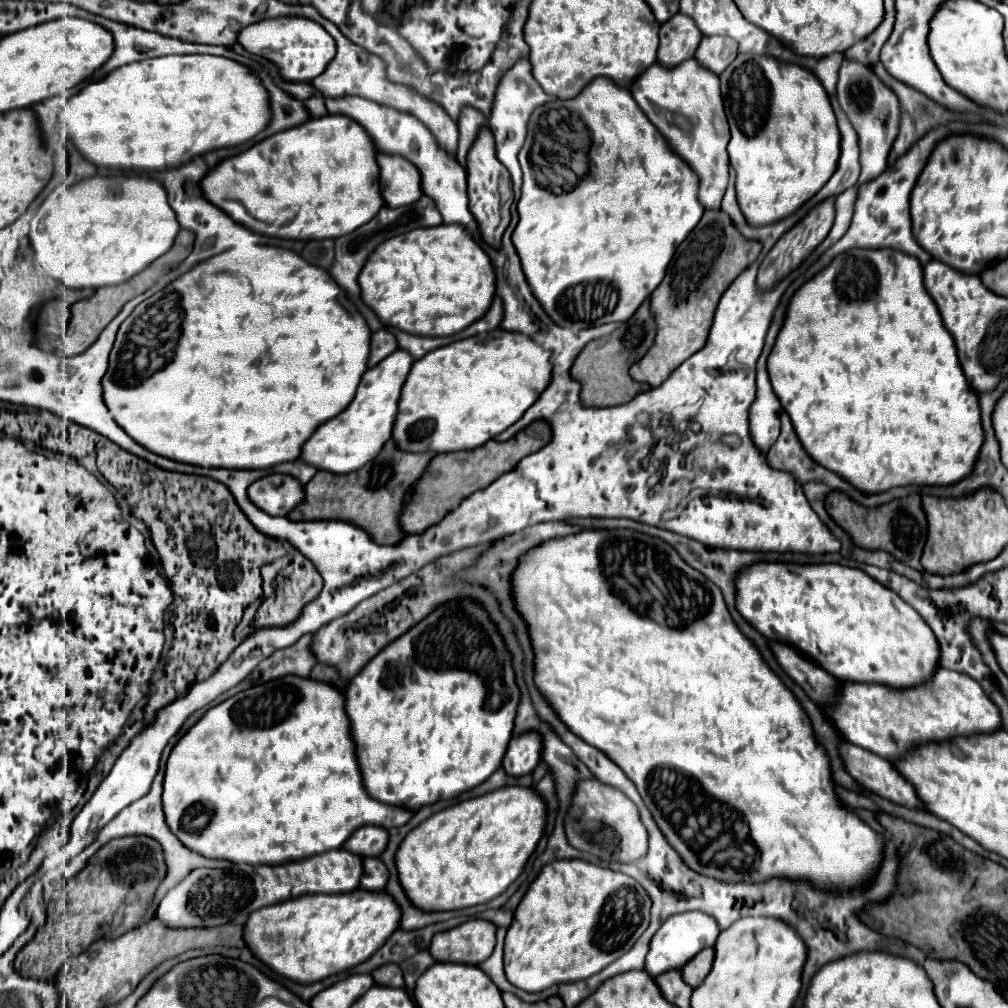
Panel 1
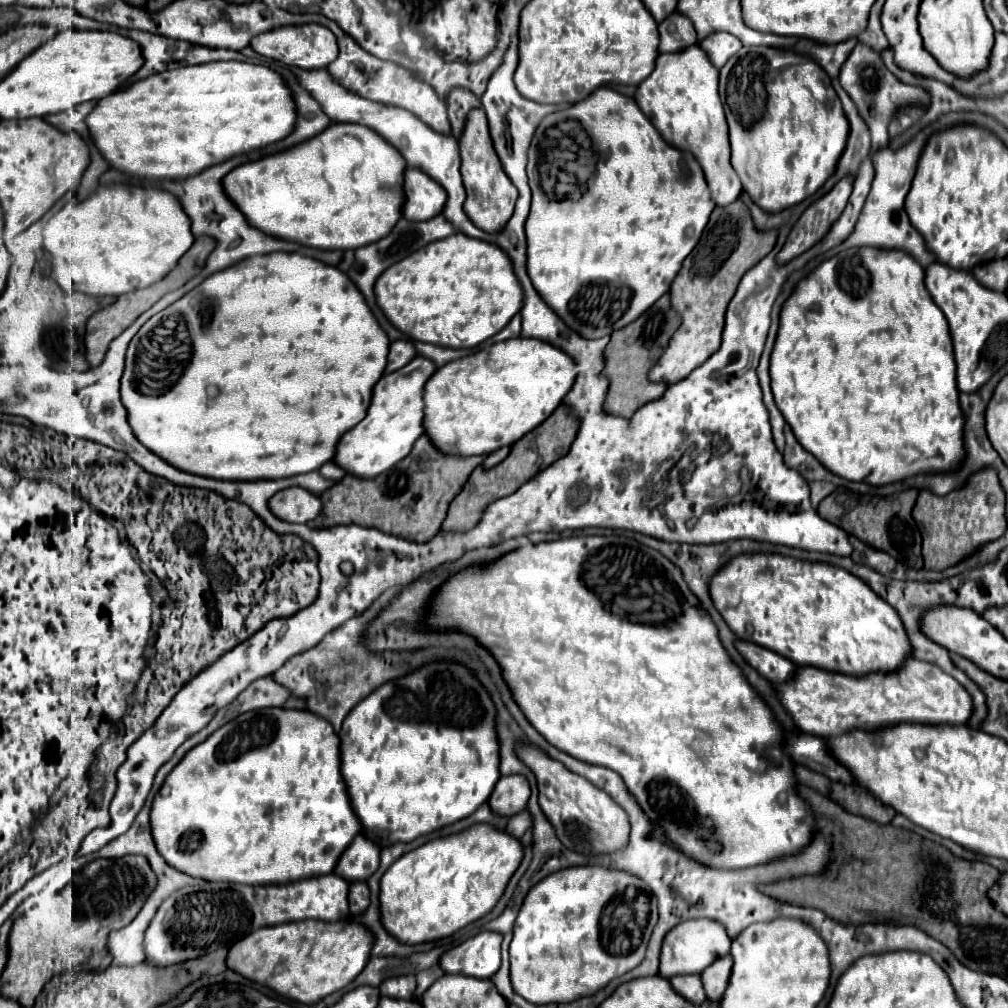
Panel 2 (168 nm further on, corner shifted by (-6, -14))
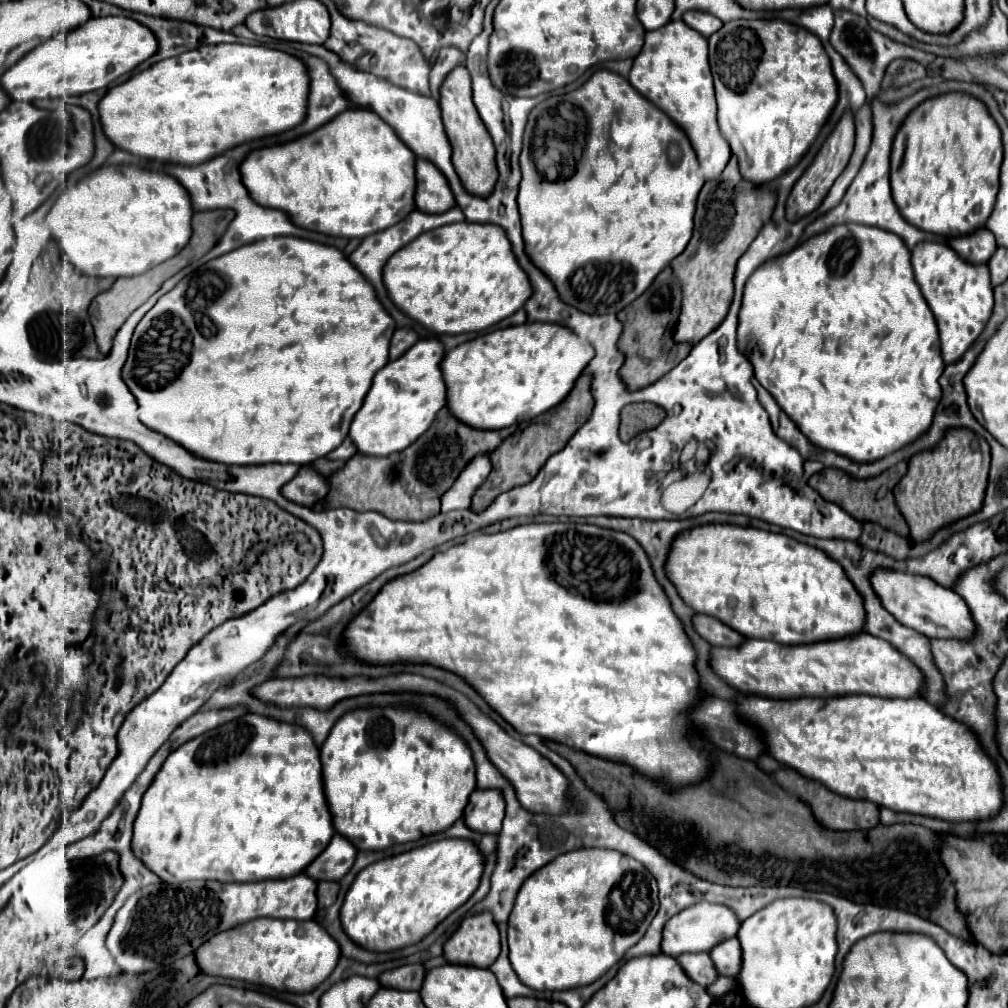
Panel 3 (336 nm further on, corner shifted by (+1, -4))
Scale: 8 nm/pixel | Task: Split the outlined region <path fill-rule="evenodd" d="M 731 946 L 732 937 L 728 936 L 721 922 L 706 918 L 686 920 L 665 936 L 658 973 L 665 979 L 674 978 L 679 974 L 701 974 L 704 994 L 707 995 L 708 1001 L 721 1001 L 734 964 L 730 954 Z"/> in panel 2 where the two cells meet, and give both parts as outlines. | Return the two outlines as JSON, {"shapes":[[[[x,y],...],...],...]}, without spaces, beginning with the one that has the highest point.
{"shapes":[[[[698,918],[686,920],[675,926],[664,938],[660,952],[659,975],[665,979],[679,974],[702,974],[712,962],[730,953],[732,937],[721,922]]],[[[727,954],[712,962],[707,969],[701,974],[704,994],[707,995],[708,1001],[721,1001],[724,998],[724,990],[726,990],[730,981],[733,966],[731,954]]]]}

